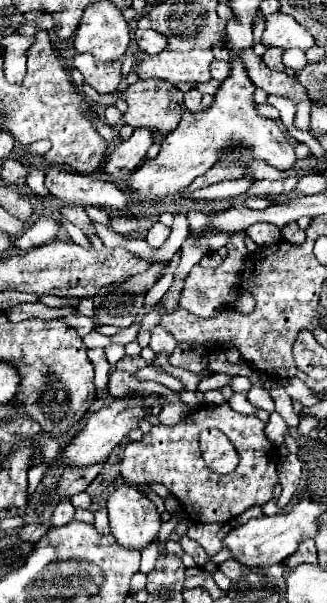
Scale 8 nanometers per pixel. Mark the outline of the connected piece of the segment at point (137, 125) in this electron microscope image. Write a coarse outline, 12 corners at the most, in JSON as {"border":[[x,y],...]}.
{"border":[[160,79],[120,91],[122,123],[166,137],[184,111],[184,93]]}

